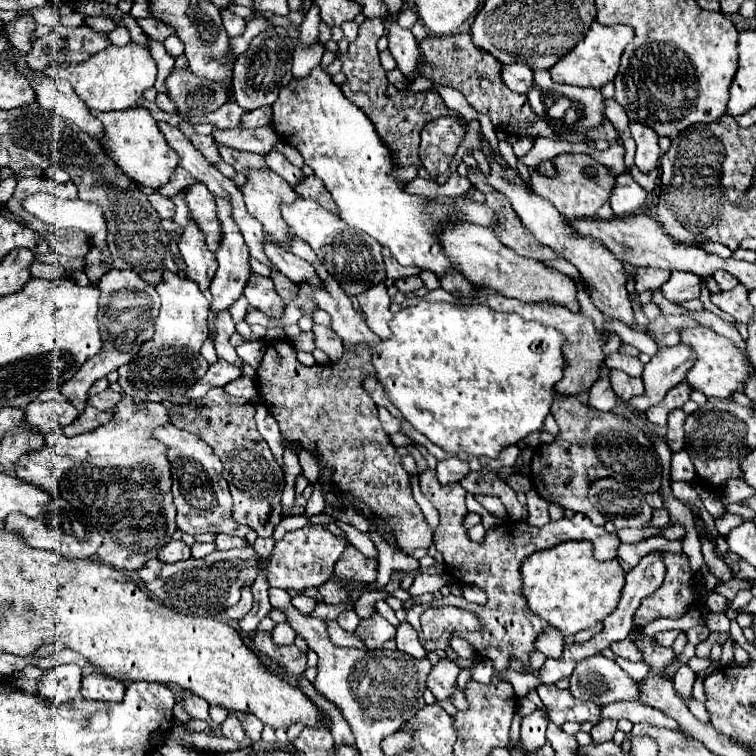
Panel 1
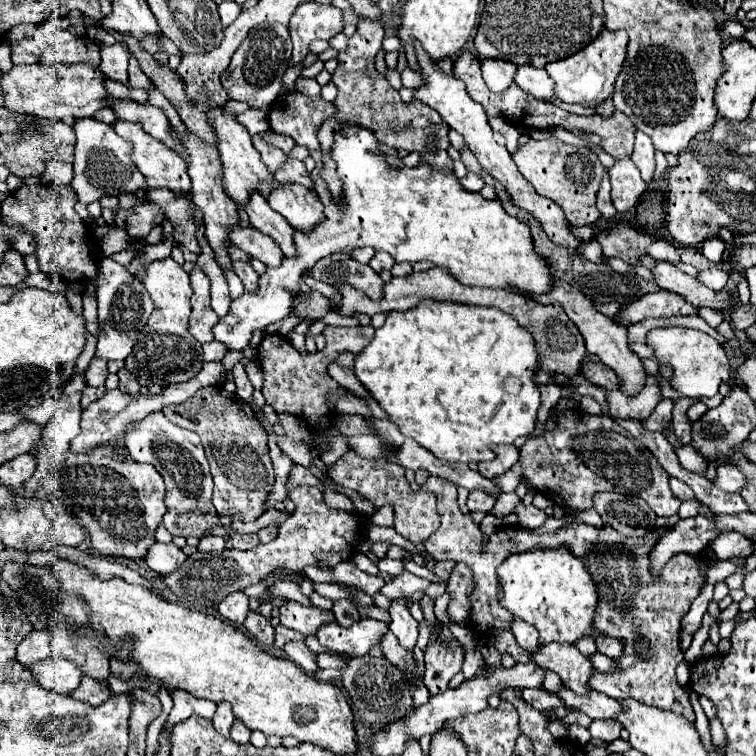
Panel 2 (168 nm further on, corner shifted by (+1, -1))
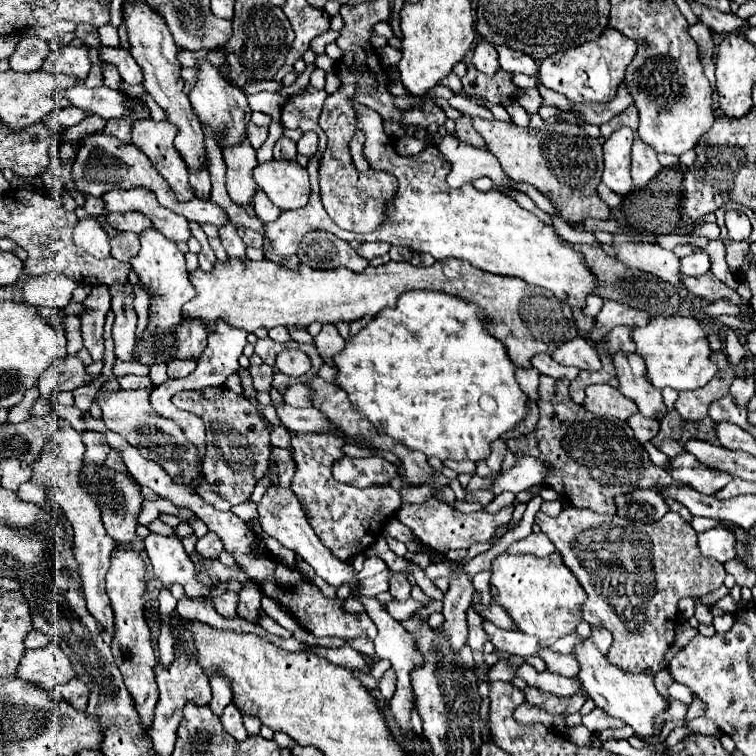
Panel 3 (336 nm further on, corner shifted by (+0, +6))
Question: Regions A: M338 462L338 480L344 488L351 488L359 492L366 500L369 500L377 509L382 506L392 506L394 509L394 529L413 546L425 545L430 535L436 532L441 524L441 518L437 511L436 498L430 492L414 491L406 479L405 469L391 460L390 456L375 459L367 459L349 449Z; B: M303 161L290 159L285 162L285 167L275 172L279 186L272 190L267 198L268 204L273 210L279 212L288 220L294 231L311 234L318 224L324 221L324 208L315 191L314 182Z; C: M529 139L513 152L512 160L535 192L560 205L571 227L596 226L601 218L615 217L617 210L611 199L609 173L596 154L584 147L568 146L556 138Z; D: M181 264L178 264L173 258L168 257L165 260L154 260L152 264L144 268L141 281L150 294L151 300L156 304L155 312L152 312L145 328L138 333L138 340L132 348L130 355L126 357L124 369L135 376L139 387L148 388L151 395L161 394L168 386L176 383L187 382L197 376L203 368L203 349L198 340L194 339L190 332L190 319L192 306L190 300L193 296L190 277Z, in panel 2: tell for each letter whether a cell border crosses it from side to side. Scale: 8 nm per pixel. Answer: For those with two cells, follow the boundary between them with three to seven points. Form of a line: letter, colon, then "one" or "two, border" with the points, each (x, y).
A: one
B: two, border (279, 183), (299, 183), (314, 191)
C: two, border (605, 171), (602, 174), (596, 193), (596, 206), (601, 217)
D: one

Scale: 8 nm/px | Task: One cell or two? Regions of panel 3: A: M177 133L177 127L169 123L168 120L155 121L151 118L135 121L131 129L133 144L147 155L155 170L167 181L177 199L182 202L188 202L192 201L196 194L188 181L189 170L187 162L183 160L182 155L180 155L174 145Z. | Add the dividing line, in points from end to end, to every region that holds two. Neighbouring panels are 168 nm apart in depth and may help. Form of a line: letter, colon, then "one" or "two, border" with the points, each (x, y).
A: one

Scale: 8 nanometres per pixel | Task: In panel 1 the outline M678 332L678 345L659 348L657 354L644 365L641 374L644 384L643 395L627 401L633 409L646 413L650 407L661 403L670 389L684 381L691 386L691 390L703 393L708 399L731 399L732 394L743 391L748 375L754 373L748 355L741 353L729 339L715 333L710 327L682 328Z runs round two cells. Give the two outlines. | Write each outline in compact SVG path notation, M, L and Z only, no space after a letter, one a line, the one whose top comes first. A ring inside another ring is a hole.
M696 326L678 330L680 343L693 351L695 364L686 373L686 380L691 390L699 391L708 399L731 399L732 394L743 391L748 375L754 373L754 367L748 355L741 353L729 339L715 333L710 327Z
M679 343L674 347L661 347L644 365L641 374L643 395L631 398L627 403L637 411L646 413L650 407L661 403L665 394L686 380L686 373L695 364L693 351Z

